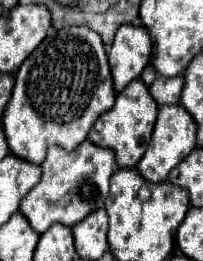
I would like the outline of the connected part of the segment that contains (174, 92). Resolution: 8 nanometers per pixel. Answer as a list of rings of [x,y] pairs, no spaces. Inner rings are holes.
[[[158,75],[154,79],[154,83],[150,85],[150,93],[158,105],[174,105],[174,103],[178,103],[178,97],[182,93],[182,85],[184,85],[182,75],[178,75],[178,77]]]

